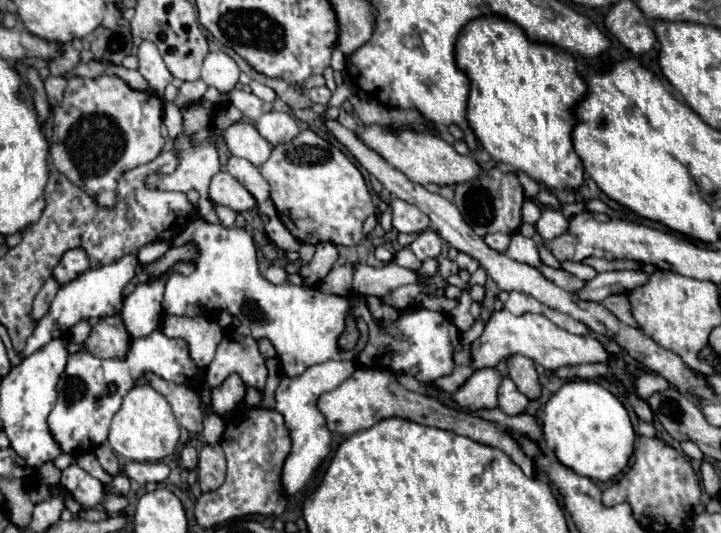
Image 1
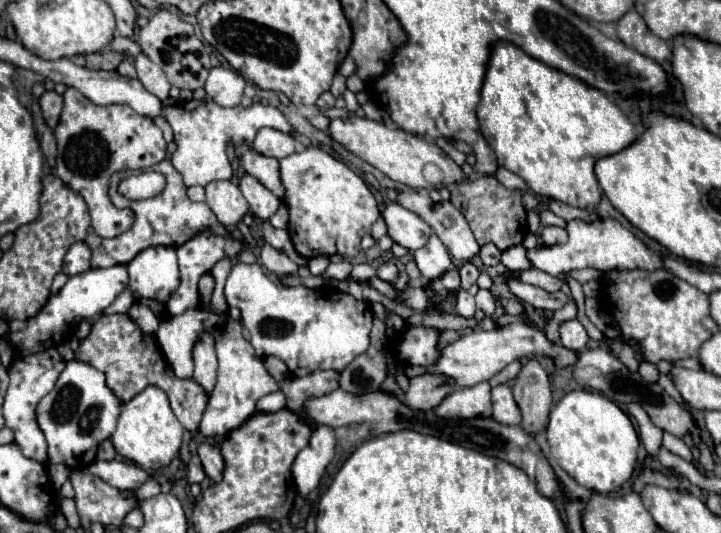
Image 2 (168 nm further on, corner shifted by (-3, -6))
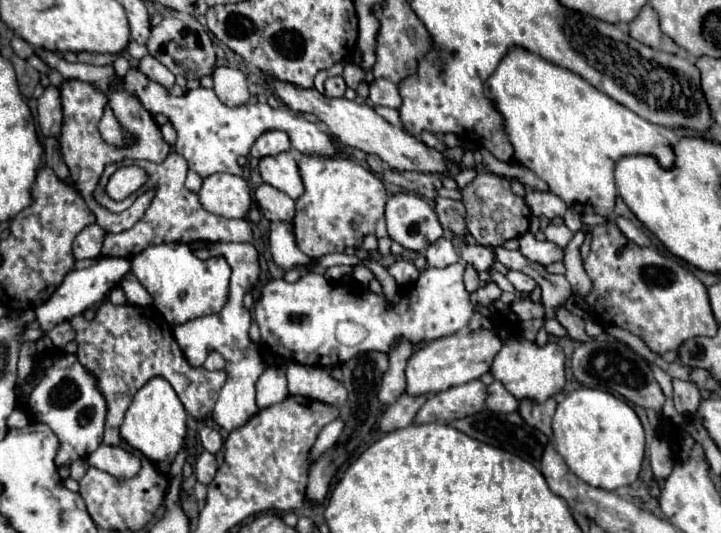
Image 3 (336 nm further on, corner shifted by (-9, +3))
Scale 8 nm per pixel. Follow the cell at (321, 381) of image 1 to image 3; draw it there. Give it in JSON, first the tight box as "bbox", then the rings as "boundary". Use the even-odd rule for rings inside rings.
{"bbox":[311,419,345,459],"boundary":[[[335,419],[333,423],[325,425],[323,431],[319,433],[313,449],[311,449],[311,459],[317,459],[323,451],[327,451],[327,449],[337,441],[337,437],[339,437],[341,431],[343,431],[343,427],[345,427],[345,423],[343,423],[341,419]]]}

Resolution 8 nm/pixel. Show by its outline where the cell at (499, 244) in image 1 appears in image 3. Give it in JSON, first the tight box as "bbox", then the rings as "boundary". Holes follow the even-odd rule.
{"bbox":[461,243,495,271],"boundary":[[[467,243],[467,245],[463,245],[461,247],[461,259],[467,263],[467,265],[471,265],[471,267],[475,267],[475,271],[489,271],[491,269],[491,265],[493,265],[493,261],[495,261],[495,253],[493,253],[493,249],[489,249],[489,247],[483,247],[483,245],[471,245],[471,243]]]}

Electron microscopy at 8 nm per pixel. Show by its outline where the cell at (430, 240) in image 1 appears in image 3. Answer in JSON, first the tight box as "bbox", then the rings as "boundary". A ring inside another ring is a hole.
{"bbox":[425,239,459,267],"boundary":[[[439,239],[439,241],[431,243],[425,257],[427,257],[429,267],[449,267],[459,261],[459,255],[457,255],[453,243],[447,239]]]}

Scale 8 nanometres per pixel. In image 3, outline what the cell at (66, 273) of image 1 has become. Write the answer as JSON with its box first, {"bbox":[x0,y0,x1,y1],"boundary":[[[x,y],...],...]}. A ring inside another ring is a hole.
{"bbox":[73,225,105,259],"boundary":[[[99,225],[85,227],[73,241],[75,259],[97,259],[101,255],[103,239],[105,239],[105,231]]]}

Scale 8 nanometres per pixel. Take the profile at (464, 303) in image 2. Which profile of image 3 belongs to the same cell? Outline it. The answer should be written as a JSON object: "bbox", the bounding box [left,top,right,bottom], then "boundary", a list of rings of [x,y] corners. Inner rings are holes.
{"bbox":[471,282,502,307],"boundary":[[[491,282],[481,287],[481,289],[477,289],[475,293],[471,293],[471,301],[473,301],[475,307],[481,307],[481,305],[489,307],[491,303],[500,298],[501,294],[502,291],[497,284]],[[491,293],[493,293],[493,295],[491,295]]]}

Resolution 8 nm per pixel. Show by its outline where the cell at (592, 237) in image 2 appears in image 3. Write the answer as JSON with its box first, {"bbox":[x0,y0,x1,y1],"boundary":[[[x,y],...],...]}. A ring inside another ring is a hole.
{"bbox":[519,233,563,265],"boundary":[[[525,233],[519,237],[519,251],[539,265],[549,265],[555,261],[563,261],[563,249],[559,249],[555,243],[549,241],[537,241],[531,233]]]}

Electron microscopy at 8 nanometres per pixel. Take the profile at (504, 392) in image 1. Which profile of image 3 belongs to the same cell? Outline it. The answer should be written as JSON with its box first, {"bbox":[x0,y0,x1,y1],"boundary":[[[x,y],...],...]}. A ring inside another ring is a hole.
{"bbox":[485,381,519,413],"boundary":[[[493,381],[493,383],[487,387],[487,399],[485,399],[485,405],[487,405],[489,411],[511,413],[511,411],[517,411],[519,401],[503,387],[503,383]]]}

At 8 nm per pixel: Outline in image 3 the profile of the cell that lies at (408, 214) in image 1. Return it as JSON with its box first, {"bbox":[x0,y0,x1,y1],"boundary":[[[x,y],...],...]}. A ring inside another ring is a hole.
{"bbox":[385,193,443,253],"boundary":[[[397,193],[389,197],[385,219],[389,237],[415,253],[423,253],[443,235],[435,209],[413,193]]]}

